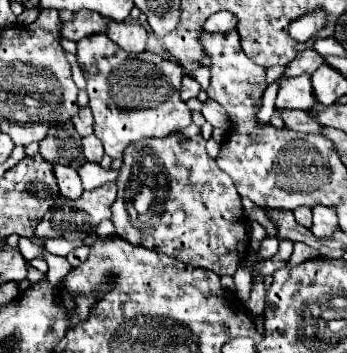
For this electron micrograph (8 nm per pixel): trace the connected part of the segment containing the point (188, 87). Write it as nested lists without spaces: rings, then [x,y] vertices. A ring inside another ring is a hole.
[[[183,76],[183,88],[181,88],[181,96],[183,96],[183,102],[191,100],[191,98],[197,98],[201,86],[197,80],[189,78],[189,76]]]

